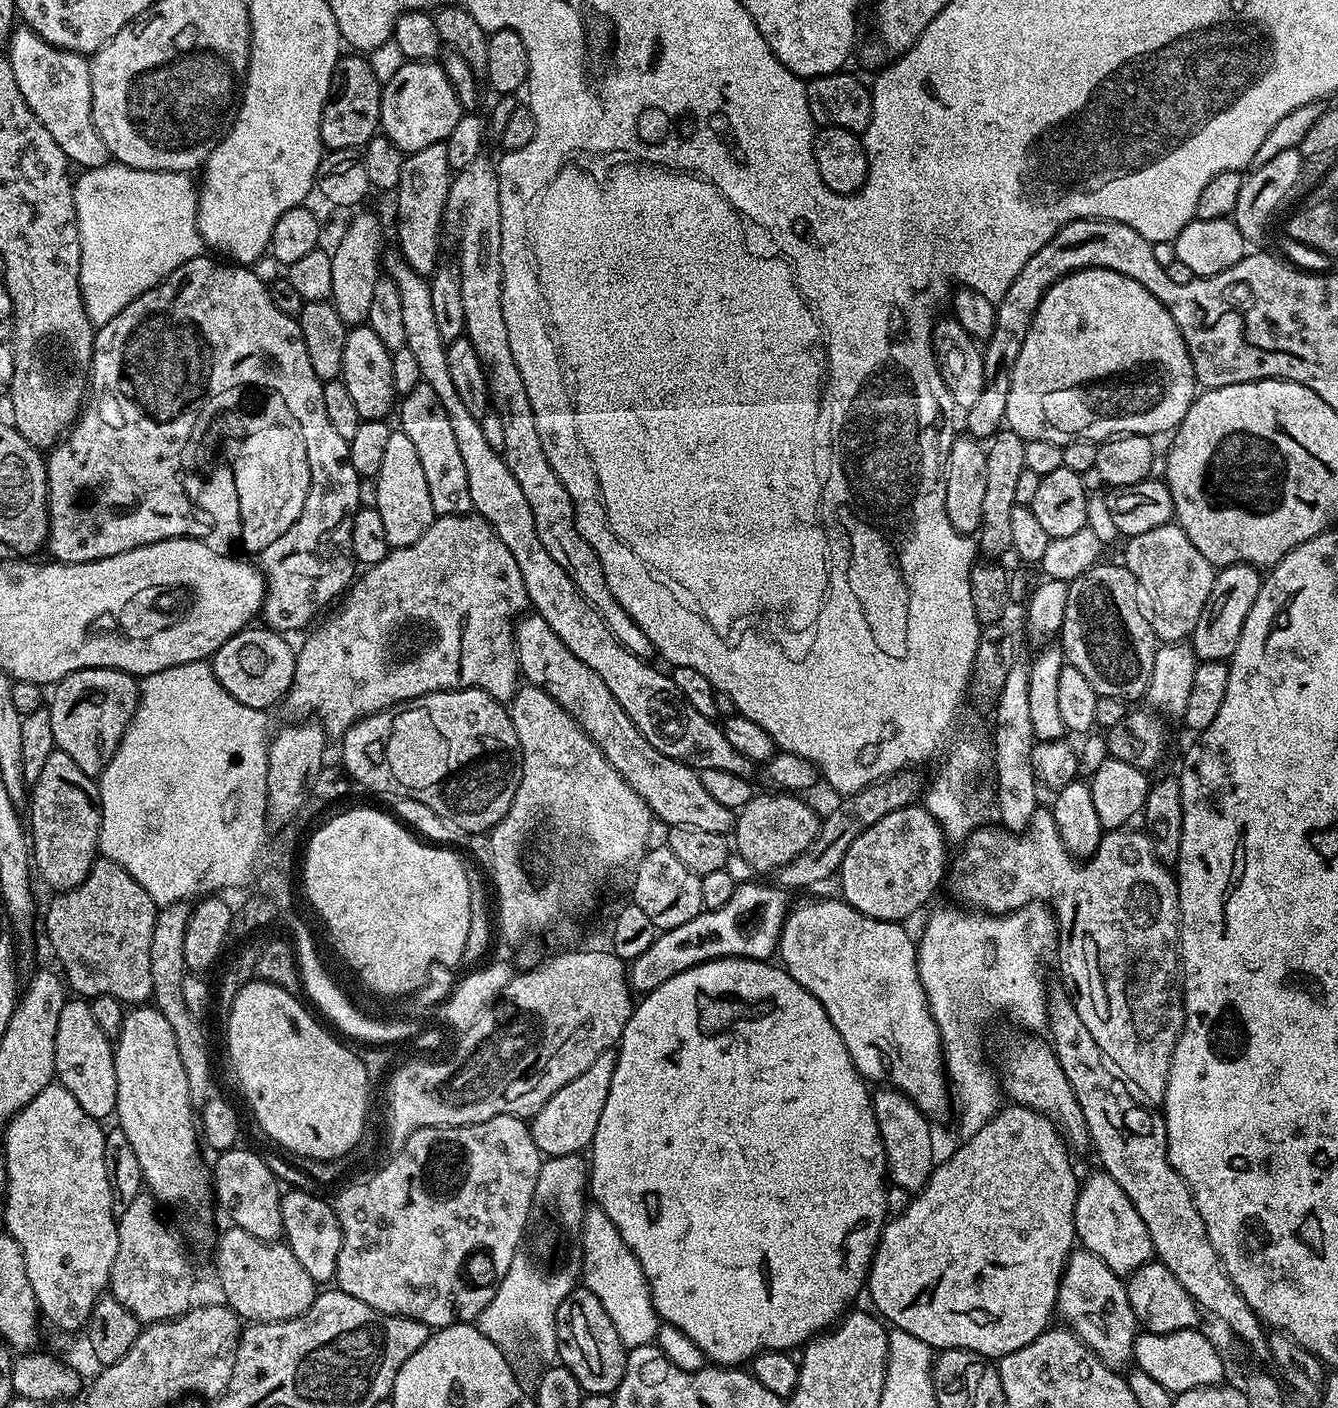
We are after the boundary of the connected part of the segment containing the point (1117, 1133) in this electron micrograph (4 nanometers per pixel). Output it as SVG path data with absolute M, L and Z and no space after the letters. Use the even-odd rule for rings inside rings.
M1059 987L1049 991L1046 1032L1052 1035L1050 1043L1062 1066L1062 1074L1066 1074L1066 1082L1070 1082L1074 1098L1078 1098L1078 1106L1082 1106L1082 1114L1086 1114L1091 1147L1096 1147L1100 1155L1099 1167L1108 1172L1122 1190L1126 1190L1126 1198L1130 1198L1130 1202L1134 1202L1134 1210L1142 1214L1142 1222L1146 1222L1146 1230L1150 1230L1155 1259L1166 1265L1170 1274L1186 1286L1186 1294L1194 1297L1207 1315L1209 1312L1225 1320L1229 1330L1254 1355L1267 1357L1268 1332L1265 1324L1254 1310L1250 1310L1234 1282L1230 1282L1220 1256L1210 1242L1210 1234L1206 1234L1206 1226L1202 1222L1202 1214L1198 1214L1192 1192L1174 1166L1170 1166L1163 1115L1139 1104L1132 1097L1128 1085L1108 1063L1098 1042L1094 1042L1090 1030L1086 1030L1082 1018L1078 1018L1078 1010L1068 990Z

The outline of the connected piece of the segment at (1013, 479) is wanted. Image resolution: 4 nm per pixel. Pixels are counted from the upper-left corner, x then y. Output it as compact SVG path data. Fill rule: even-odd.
M1004 426L1000 431L993 434L986 444L986 494L982 501L982 522L980 523L980 531L978 533L978 548L981 553L984 552L985 557L1000 558L1000 555L1005 551L1006 553L1011 549L1010 542L1010 510L1016 504L1014 498L1016 483L1018 478L1022 475L1022 470L1026 468L1026 450L1024 449L1025 440L1018 434L1014 434L1012 429Z

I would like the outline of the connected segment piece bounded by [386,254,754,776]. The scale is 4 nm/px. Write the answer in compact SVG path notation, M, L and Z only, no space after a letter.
M399 254L393 256L393 260L389 264L387 261L386 272L390 279L399 286L402 294L402 319L406 322L404 347L408 348L410 354L414 354L414 359L418 361L421 381L428 384L430 390L434 390L434 394L438 394L438 402L442 402L446 414L450 414L450 426L454 430L454 438L458 441L462 463L466 465L466 482L470 486L470 502L475 515L482 517L486 522L490 522L494 534L498 534L498 538L502 538L506 550L510 550L514 562L518 562L518 570L522 570L522 582L526 582L526 594L531 611L535 615L546 618L550 630L554 630L554 634L558 634L558 638L562 638L566 650L570 650L570 654L574 654L574 658L586 662L586 666L590 666L590 670L594 670L594 674L601 676L602 682L606 682L610 694L614 694L614 698L618 698L618 706L622 706L622 710L626 710L626 714L630 714L630 722L634 722L634 726L638 726L638 730L644 735L646 742L650 742L650 746L654 746L662 754L680 760L683 764L688 764L691 768L704 774L707 772L729 772L732 776L750 775L754 771L752 761L747 760L742 754L738 754L738 750L734 750L734 746L730 746L730 742L726 742L723 727L716 720L708 720L702 714L698 714L698 710L694 710L694 706L690 706L690 702L686 702L686 698L682 698L678 686L674 686L671 675L667 671L659 672L658 669L651 668L647 659L630 654L630 650L623 648L614 638L614 634L610 634L606 622L602 622L602 618L588 605L586 598L582 598L578 586L574 586L574 582L570 582L566 570L562 570L562 566L558 566L558 562L554 562L554 558L550 558L546 546L542 546L542 542L538 538L538 530L534 530L534 514L530 514L530 502L526 502L526 497L522 494L522 489L519 488L514 474L510 474L510 466L506 466L502 453L494 450L490 446L490 442L486 442L486 438L482 434L480 420L474 418L470 414L470 410L466 410L457 388L454 387L454 381L450 378L450 366L446 363L446 342L442 338L442 334L439 333L438 326L434 323L434 309L430 303L428 280L418 275L405 262L403 256Z

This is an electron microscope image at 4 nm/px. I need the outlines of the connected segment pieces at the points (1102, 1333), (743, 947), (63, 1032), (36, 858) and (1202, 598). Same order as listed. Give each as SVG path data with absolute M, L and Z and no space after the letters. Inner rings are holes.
M1073 1251L1060 1276L1056 1312L1107 1368L1124 1370L1133 1363L1132 1347L1138 1335L1138 1325L1130 1306L1128 1285L1117 1272L1106 1266L1106 1262L1102 1262L1102 1258L1092 1252Z
M737 883L730 902L718 910L701 910L690 922L661 931L654 942L638 958L627 965L628 985L633 993L647 994L662 982L704 964L707 960L721 960L724 956L741 956L747 960L768 960L779 949L784 920L790 911L789 893L779 886Z
M84 998L65 999L62 1006L62 1014L58 1014L58 1034L54 1034L54 1066L56 1067L55 1079L70 1094L74 1094L74 1102L86 1110L96 1120L107 1121L107 1116L111 1117L116 1110L118 1102L118 1074L114 1070L114 1044L110 1037L98 1026L92 1013L91 1003Z
M55 751L46 758L38 782L30 788L30 839L32 863L40 876L56 888L57 893L69 892L90 874L92 861L97 859L100 846L100 785L74 763L70 754Z
M1169 522L1146 534L1127 537L1122 563L1134 574L1140 587L1140 595L1146 601L1147 618L1160 642L1184 642L1198 626L1198 614L1210 598L1210 590L1216 581L1217 569L1186 538L1180 525Z

